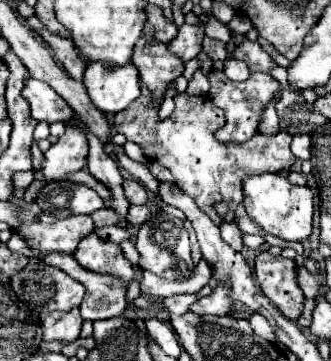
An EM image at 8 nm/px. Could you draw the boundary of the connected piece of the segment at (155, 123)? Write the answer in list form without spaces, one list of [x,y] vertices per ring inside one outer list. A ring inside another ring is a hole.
[[[143,82],[141,96],[127,106],[127,110],[121,110],[113,116],[113,132],[125,134],[127,140],[141,146],[143,154],[165,166],[173,176],[177,186],[189,194],[195,204],[215,222],[221,224],[223,220],[231,222],[235,220],[235,208],[243,200],[241,182],[245,176],[255,172],[281,172],[283,168],[291,168],[295,162],[295,156],[289,150],[291,134],[279,132],[279,134],[261,134],[257,132],[255,138],[243,142],[243,144],[221,144],[215,140],[213,132],[223,126],[223,110],[219,110],[209,96],[193,96],[187,92],[175,94],[175,110],[169,118],[159,118],[159,104],[153,100],[153,94]],[[217,200],[229,202],[229,212],[225,218],[219,218],[213,210],[213,204]]]

